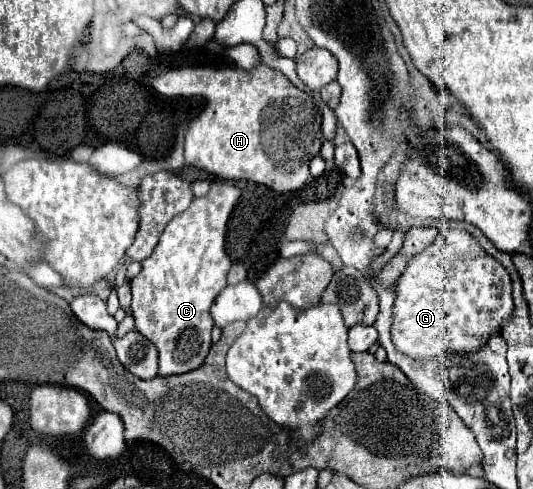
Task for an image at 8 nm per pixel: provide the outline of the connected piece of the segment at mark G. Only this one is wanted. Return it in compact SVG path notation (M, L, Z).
M450 229L440 233L432 245L428 245L422 253L408 257L404 271L394 283L396 299L392 307L392 341L398 351L412 359L446 359L450 355L474 353L482 349L494 333L502 333L502 325L510 321L510 313L514 313L512 301L512 281L508 271L486 253L478 241L468 231Z

